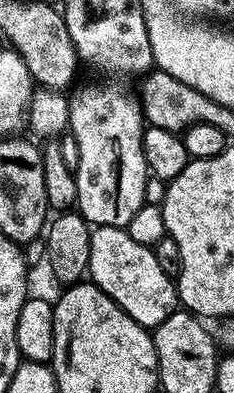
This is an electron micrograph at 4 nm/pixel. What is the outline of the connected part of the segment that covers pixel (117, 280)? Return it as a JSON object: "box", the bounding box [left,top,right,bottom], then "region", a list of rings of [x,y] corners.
{"box":[89,225,179,327],"region":[[[99,225],[90,234],[90,267],[89,276],[93,284],[104,290],[132,320],[147,327],[157,327],[168,315],[175,312],[179,304],[175,282],[164,271],[160,271],[160,263],[156,259],[153,248],[136,243],[125,228],[117,229],[107,225]]]}

